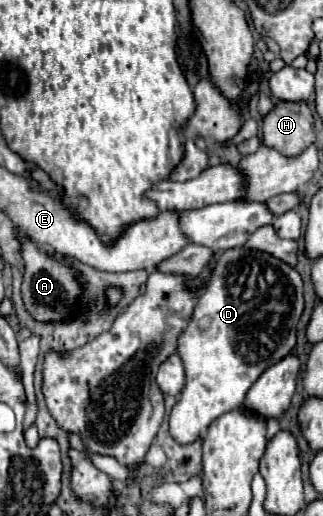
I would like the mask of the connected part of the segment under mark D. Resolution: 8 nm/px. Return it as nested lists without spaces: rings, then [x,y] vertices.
[[[244,246],[220,252],[216,266],[210,270],[210,276],[202,288],[190,324],[178,340],[178,354],[186,370],[186,386],[178,404],[170,412],[170,434],[176,442],[194,442],[212,420],[228,410],[238,408],[258,376],[292,352],[296,344],[296,324],[302,310],[304,286],[300,274],[292,266],[276,260],[276,256],[268,256],[268,252],[252,252]]]

